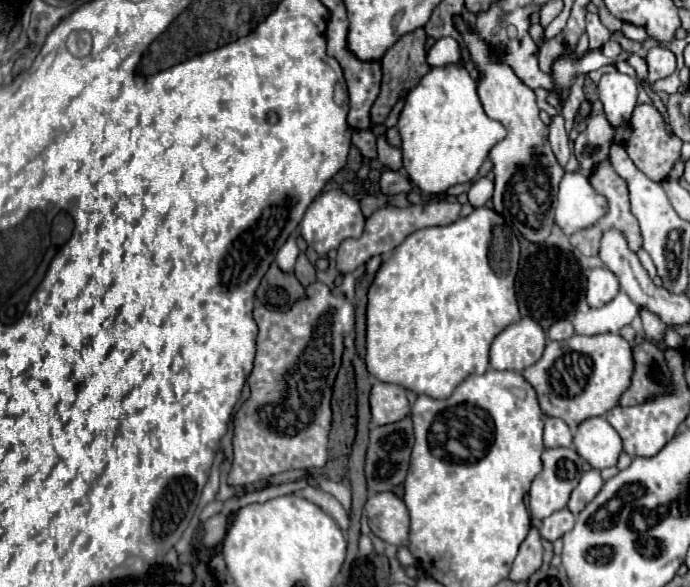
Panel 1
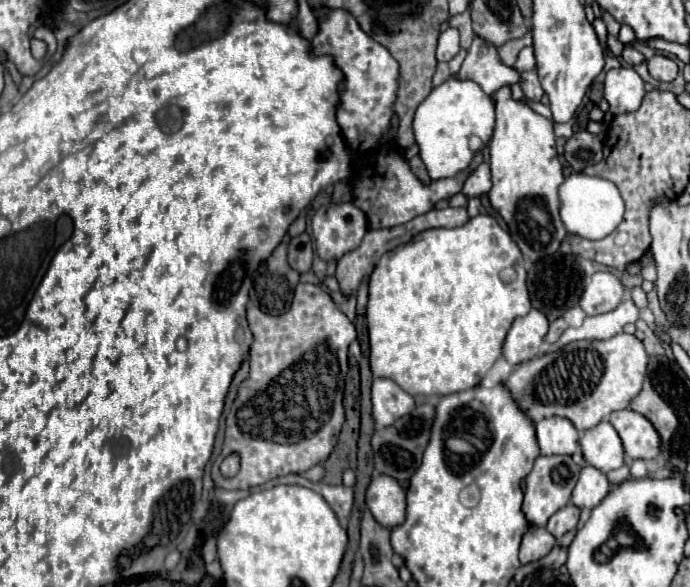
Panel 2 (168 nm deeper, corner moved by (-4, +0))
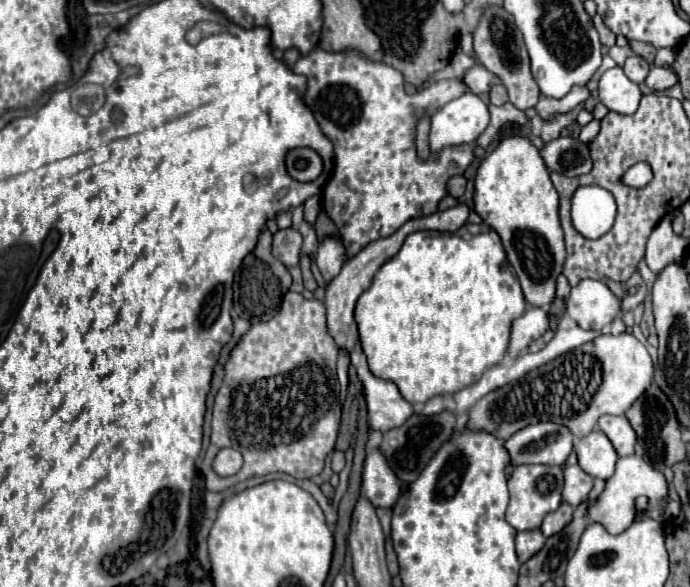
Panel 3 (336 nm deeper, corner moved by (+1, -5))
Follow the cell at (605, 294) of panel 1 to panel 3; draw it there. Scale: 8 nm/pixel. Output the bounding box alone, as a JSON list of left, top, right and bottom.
[567,279,621,329]

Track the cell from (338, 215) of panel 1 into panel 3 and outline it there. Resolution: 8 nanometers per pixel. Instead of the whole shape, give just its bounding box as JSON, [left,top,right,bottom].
[317,235,347,283]

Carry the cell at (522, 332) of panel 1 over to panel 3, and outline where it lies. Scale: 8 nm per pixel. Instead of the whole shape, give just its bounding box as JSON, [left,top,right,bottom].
[509,307,549,357]

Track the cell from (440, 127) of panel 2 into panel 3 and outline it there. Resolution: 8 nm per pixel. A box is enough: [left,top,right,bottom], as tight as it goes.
[431,93,487,155]

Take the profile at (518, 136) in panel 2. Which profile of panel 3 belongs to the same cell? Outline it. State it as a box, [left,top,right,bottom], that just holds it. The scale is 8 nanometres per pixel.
[475,137,565,307]

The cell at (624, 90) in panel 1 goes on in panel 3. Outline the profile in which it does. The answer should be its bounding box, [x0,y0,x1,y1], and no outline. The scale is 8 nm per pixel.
[599,67,641,115]

